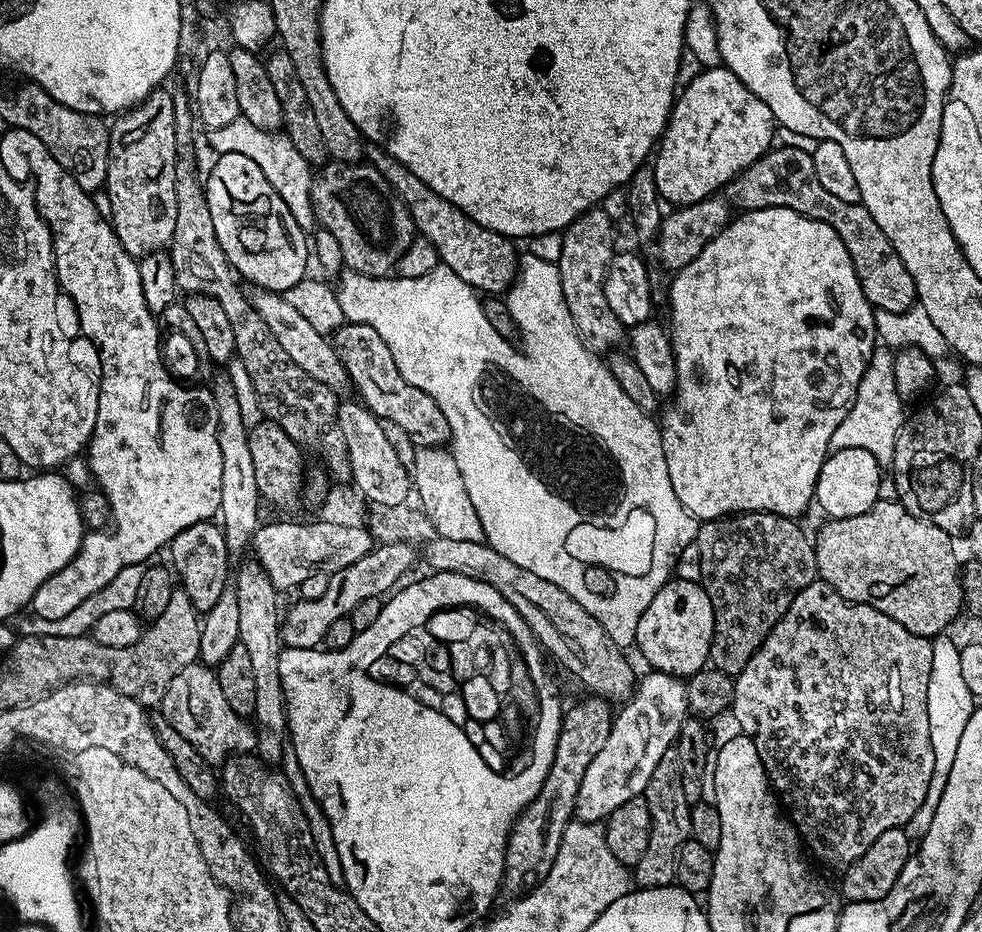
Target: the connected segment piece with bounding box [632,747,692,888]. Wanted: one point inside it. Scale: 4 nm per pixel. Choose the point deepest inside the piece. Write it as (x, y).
(669, 808)

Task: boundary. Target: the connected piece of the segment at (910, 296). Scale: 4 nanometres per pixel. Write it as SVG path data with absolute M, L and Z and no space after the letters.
M787 146L769 148L728 183L726 196L736 210L789 208L806 218L826 222L842 238L854 262L862 294L866 294L873 309L904 312L917 303L914 278L910 278L910 270L902 266L902 258L898 258L898 250L894 250L890 238L882 234L878 222L874 222L870 210L866 210L863 204L842 202L842 198L834 198L834 194L818 182L811 152Z

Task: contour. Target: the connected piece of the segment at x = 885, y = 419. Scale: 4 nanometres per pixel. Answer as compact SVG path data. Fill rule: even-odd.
M878 346L864 365L862 382L858 384L852 409L846 418L834 430L832 452L838 450L870 450L881 466L891 465L894 458L894 446L900 433L900 426L906 419L905 401L900 399L894 378L895 355L893 349Z

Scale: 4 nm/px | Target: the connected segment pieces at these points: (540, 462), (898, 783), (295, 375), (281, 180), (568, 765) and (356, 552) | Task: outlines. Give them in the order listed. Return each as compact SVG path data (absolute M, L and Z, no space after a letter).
M527 254L519 257L516 279L512 281L512 286L506 293L508 312L512 316L512 321L516 324L518 341L520 340L519 344L516 345L514 344L516 343L515 341L504 336L498 331L498 329L496 329L496 326L492 323L488 313L484 311L481 297L478 295L476 289L473 288L472 285L462 282L462 278L458 278L458 274L454 274L454 270L450 270L449 268L441 266L434 270L430 270L430 274L422 274L418 278L406 278L405 276L396 276L395 278L389 278L388 276L367 276L361 272L344 270L340 272L338 281L340 281L340 284L337 283L335 285L336 297L338 298L338 306L342 306L342 314L344 315L345 321L349 324L374 326L374 330L378 330L378 334L384 339L386 346L390 346L390 354L394 354L394 366L398 366L398 374L402 374L402 378L406 378L406 382L410 382L410 386L418 386L418 390L430 394L430 398L434 398L434 402L438 402L442 414L446 414L452 457L454 458L454 462L458 462L458 470L462 470L462 482L466 486L466 494L470 494L470 502L474 502L474 510L482 522L484 539L494 550L498 550L498 554L510 558L510 562L518 562L518 566L522 566L522 570L531 570L533 574L538 574L538 578L546 578L546 582L554 582L554 586L559 586L562 590L565 590L566 593L570 594L580 606L586 609L586 611L591 614L601 626L603 626L607 632L607 636L610 637L611 640L622 650L627 649L628 645L631 647L635 643L639 618L641 618L642 614L645 612L646 606L653 601L658 590L667 580L671 579L673 573L671 570L675 564L676 572L674 572L674 574L677 579L699 583L701 578L701 554L699 553L695 538L700 524L696 517L689 514L685 507L682 506L670 483L670 474L666 465L666 454L664 453L664 447L662 446L659 423L657 423L649 413L643 412L642 409L636 406L634 402L623 393L620 384L618 384L616 378L612 376L612 372L610 372L609 368L606 366L605 361L597 358L593 353L589 352L584 343L580 341L580 336L576 332L574 322L570 318L570 310L566 310L566 298L562 294L562 278L560 277L559 264L542 262L542 258L534 258Z
M819 578L812 580L790 602L786 614L770 630L766 642L746 663L746 670L742 670L735 677L734 690L730 709L738 718L743 735L749 736L758 750L758 758L762 758L762 766L768 775L768 783L772 785L779 803L796 831L800 833L803 847L813 857L817 856L828 868L843 870L850 867L855 860L860 860L874 841L886 830L903 828L918 814L918 806L926 798L926 790L930 790L930 778L934 778L934 746L930 746L930 718L926 706L926 694L930 686L930 670L932 669L932 640L927 636L910 634L902 622L894 622L882 610L874 610L869 604L854 604L842 598L834 586Z
M173 95L174 102L174 130L176 131L176 197L178 198L178 218L174 218L174 234L170 245L170 255L174 266L174 278L176 287L181 293L195 294L198 296L209 296L214 298L226 310L226 318L230 318L230 326L234 326L234 342L236 343L236 356L246 366L246 374L250 374L250 383L254 386L254 394L258 394L258 406L263 419L272 420L293 440L300 445L305 453L320 456L323 471L333 481L348 482L352 479L350 470L350 458L342 438L342 430L336 421L336 405L338 403L337 393L330 390L330 386L322 386L306 370L302 370L291 360L290 354L282 350L278 338L270 334L270 326L262 322L262 318L254 310L251 299L240 293L236 285L237 273L228 263L226 254L218 242L218 234L214 234L214 218L210 218L210 206L204 196L205 185L196 177L196 148L192 145L192 120L194 124L194 108L184 96Z
M243 118L230 122L230 126L211 129L210 136L213 153L246 154L246 158L252 159L261 168L262 174L266 174L266 182L270 182L270 186L278 190L278 198L286 202L290 214L294 214L294 222L298 222L305 234L311 233L317 227L318 221L312 212L310 198L314 168L306 162L306 158L302 158L302 154L298 154L298 150L294 150L287 136L262 130L254 126L254 122Z
M588 694L585 697L585 700L578 701L573 708L569 707L565 711L550 774L546 774L546 782L542 782L542 790L538 790L536 797L524 807L524 811L512 825L512 833L508 836L508 845L504 851L502 885L503 891L509 892L509 897L519 897L535 888L550 870L552 859L558 854L562 834L574 819L578 786L582 786L586 769L602 751L606 738L610 738L614 719L613 705L602 696Z
M316 518L313 524L295 524L292 520L276 520L273 524L261 523L253 534L251 547L256 548L255 563L264 568L277 590L299 589L300 583L318 571L329 574L346 570L346 566L366 558L374 547L374 536L361 525L339 525Z

